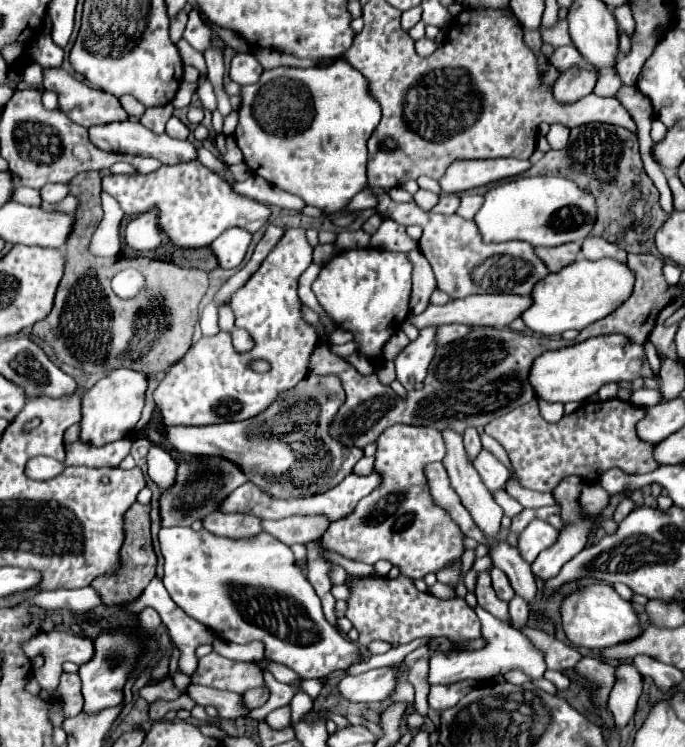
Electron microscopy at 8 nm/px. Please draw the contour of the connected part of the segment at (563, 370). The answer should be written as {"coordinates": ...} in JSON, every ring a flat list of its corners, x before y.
{"coordinates":[[613,333,603,337,591,337,583,343,563,347,557,351,547,351,533,363,529,375,537,397,545,401,587,401,607,383,633,381,637,377,651,377,651,367,645,357,643,343,633,343,627,335]]}

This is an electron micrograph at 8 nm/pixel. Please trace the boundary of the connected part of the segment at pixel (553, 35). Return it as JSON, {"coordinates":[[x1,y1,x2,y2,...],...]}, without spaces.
{"coordinates":[[557,21,557,25,551,29,541,27,541,37,545,43,551,43,553,47,563,47,563,45,571,43,569,31,567,31,567,21]]}

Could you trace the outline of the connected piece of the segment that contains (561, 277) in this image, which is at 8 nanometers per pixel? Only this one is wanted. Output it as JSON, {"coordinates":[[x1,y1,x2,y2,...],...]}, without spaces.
{"coordinates":[[579,259,559,273,547,275,533,289,533,305,523,313,527,327,541,335,561,335,567,329,581,331,587,325,607,317,633,293,633,271,617,259,587,261]]}

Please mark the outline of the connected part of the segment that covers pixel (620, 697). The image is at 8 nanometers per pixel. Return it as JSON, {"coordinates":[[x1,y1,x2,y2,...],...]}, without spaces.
{"coordinates":[[623,663,617,667,617,683,609,695,613,729,623,729,635,715,637,701,641,697,641,681,641,673,631,663]]}

